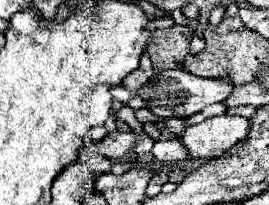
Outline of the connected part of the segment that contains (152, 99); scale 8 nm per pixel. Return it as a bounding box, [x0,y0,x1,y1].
[138,69,232,119]

